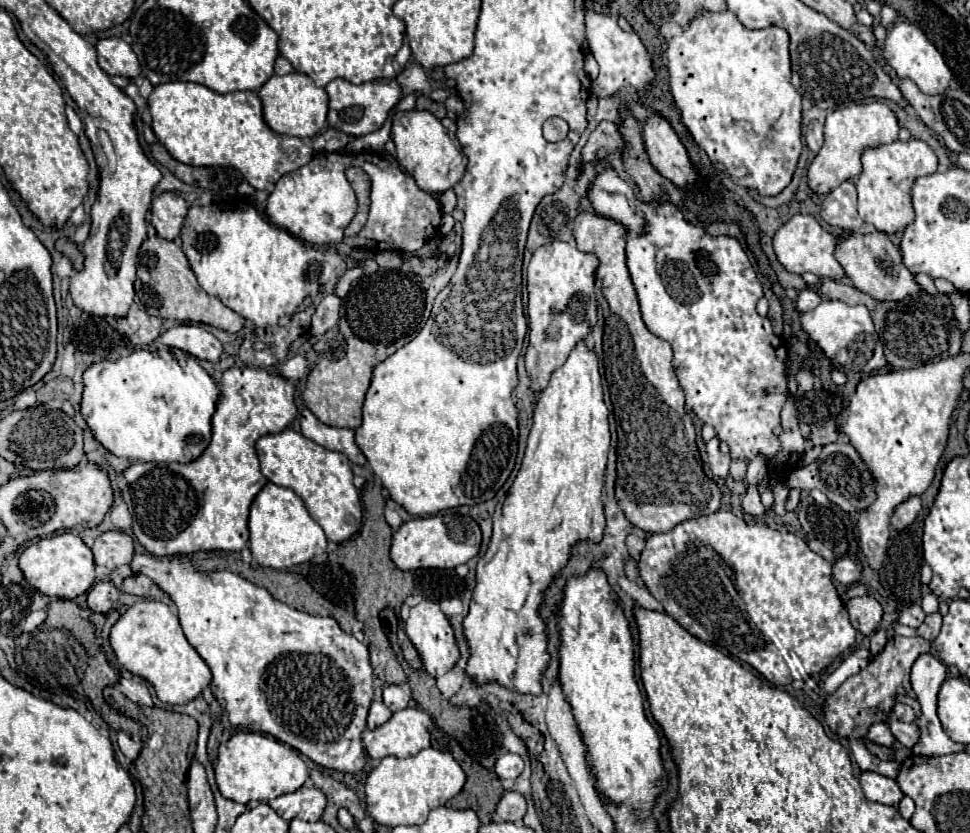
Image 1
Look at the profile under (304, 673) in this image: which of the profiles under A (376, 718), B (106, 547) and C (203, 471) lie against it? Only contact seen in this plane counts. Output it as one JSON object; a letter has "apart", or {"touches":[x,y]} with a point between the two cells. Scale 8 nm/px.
{"A":{"touches":[367,714]},"B":{"touches":[131,560]},"C":{"touches":[164,556]}}

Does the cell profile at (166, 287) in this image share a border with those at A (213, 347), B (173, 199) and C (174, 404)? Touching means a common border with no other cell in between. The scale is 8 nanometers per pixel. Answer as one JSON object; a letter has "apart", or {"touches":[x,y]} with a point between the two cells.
{"A":{"touches":[193,323]},"B":{"touches":[165,238]},"C":"apart"}

